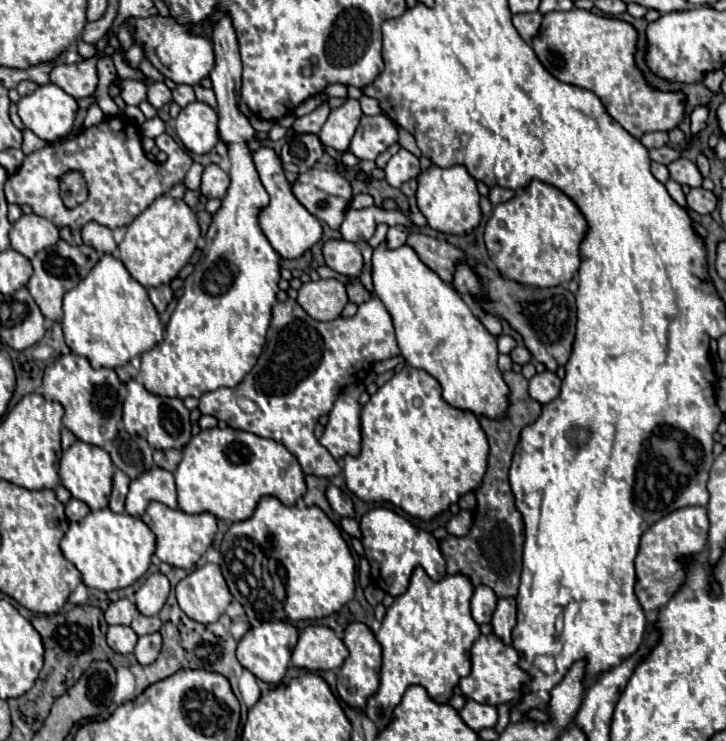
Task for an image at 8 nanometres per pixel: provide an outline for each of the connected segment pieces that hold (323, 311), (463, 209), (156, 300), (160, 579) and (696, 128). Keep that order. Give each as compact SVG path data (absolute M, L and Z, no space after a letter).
M319 279L303 283L297 291L297 303L317 321L331 321L347 305L347 291L339 279Z
M431 165L427 171L423 171L419 175L417 205L419 205L419 211L427 219L427 225L445 235L467 235L481 221L479 191L477 191L475 179L467 173L463 165L453 165L447 169Z
M169 285L153 287L153 289L149 289L149 299L151 299L151 303L155 305L157 313L163 313L163 311L167 309L169 301L173 299L173 291L171 291L171 287L169 287Z
M153 573L147 577L147 581L139 587L139 591L135 593L137 599L137 609L145 615L145 617L153 617L161 611L161 607L165 605L167 597L169 597L169 579L163 573Z
M698 106L689 114L693 138L697 139L700 132L705 128L708 114L709 108L707 106Z

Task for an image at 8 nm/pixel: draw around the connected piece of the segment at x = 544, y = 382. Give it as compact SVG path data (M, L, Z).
M547 369L529 379L529 395L543 405L553 401L559 395L559 389L561 389L561 379Z

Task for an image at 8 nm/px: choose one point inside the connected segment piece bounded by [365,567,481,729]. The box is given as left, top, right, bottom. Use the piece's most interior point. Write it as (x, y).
(427, 633)

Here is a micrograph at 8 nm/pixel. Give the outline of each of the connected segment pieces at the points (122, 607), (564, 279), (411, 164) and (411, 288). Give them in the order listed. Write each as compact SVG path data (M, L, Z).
M119 599L108 606L104 617L108 625L129 625L135 613L137 609L133 603L129 603L127 599Z
M533 179L505 203L499 203L485 225L485 247L501 271L523 285L555 287L565 285L579 269L579 243L585 237L587 223L577 205L553 185Z
M399 149L395 155L391 155L391 159L387 161L387 167L383 171L385 171L389 185L393 185L393 187L401 187L405 181L415 179L421 173L419 159L413 153L409 153L407 149Z
M381 241L373 249L373 291L387 307L403 359L435 377L443 389L443 399L475 415L503 417L509 387L497 369L497 339L481 325L463 297L437 273L433 273L409 245L389 249Z

